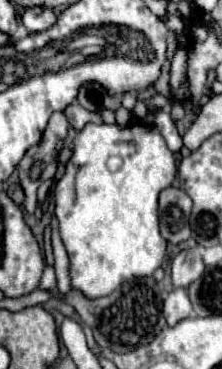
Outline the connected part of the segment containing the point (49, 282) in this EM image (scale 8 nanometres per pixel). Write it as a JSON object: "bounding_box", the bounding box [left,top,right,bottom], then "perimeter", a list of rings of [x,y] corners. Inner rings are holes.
{"bounding_box":[40,265,56,289],"perimeter":[[[50,265],[44,267],[44,275],[40,281],[40,289],[54,289],[56,287],[56,275],[54,268]]]}

